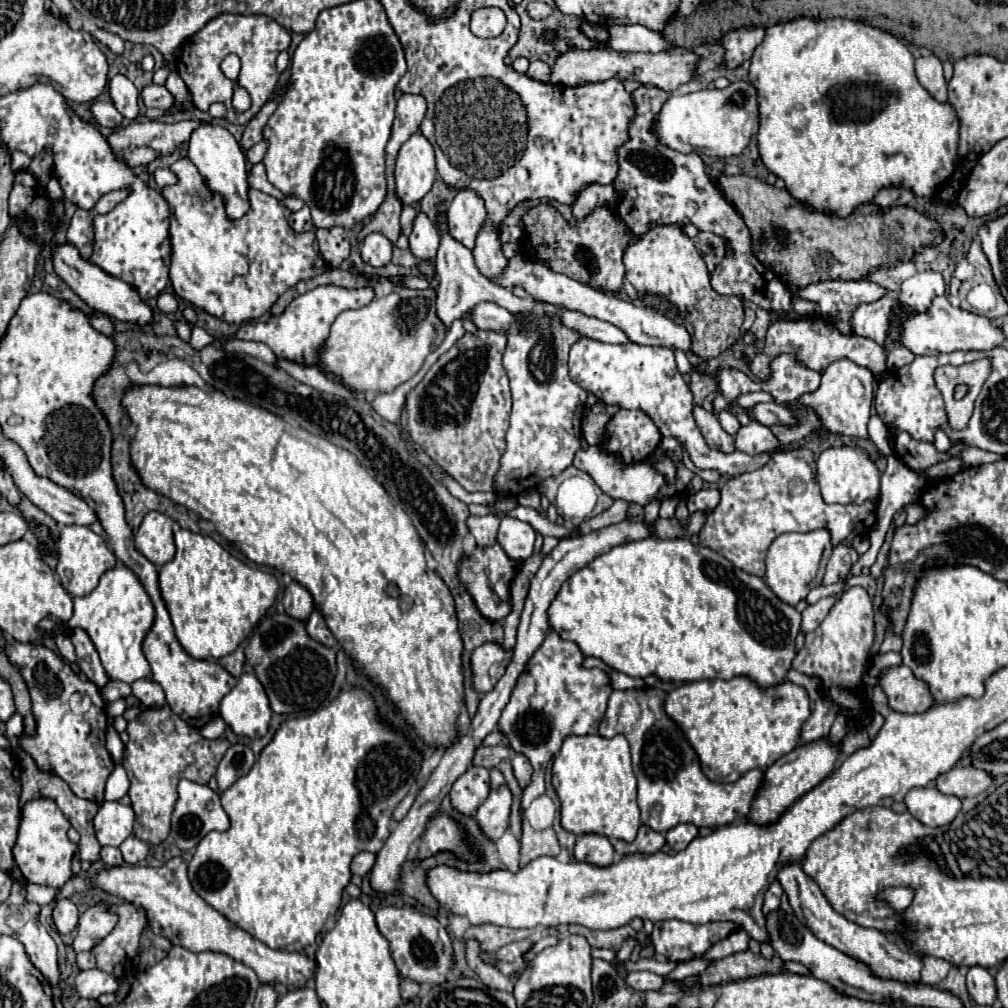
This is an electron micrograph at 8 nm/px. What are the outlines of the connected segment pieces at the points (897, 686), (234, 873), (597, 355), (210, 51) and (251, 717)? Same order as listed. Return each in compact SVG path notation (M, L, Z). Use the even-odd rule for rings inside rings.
M893 665L889 667L881 679L879 685L883 693L887 695L889 707L899 713L923 713L927 711L933 701L927 685L923 681L915 679L911 669L907 665Z
M347 689L341 691L339 697L325 709L309 715L309 717L297 717L289 719L281 725L281 729L275 733L273 741L261 751L257 763L251 767L251 771L235 781L227 791L221 795L221 805L225 813L231 819L231 827L225 833L207 833L201 843L197 845L197 851L189 863L189 881L195 889L195 893L209 903L213 909L217 909L223 917L233 921L235 927L247 931L251 937L259 939L265 945L277 945L283 947L283 951L303 951L307 945L313 945L317 939L317 933L323 929L327 919L337 913L341 903L341 891L351 879L349 863L351 859L361 851L377 853L383 843L389 837L389 825L391 825L391 813L399 805L399 801L409 793L409 785L415 783L415 777L421 767L421 755L407 743L407 739L387 725L383 725L377 719L377 711L373 707L373 699L363 689Z
M581 337L569 349L571 359L571 379L583 389L591 391L599 401L607 405L619 405L621 409L641 409L645 415L653 419L661 435L671 435L687 445L691 461L697 469L715 469L719 473L727 473L731 477L749 471L761 469L770 459L767 453L745 455L733 451L729 455L721 451L713 451L705 445L701 431L695 427L693 419L693 393L685 383L683 375L677 371L675 355L671 349L645 347L637 343L601 343L589 337Z
M225 13L225 15L219 15L219 17L211 19L199 33L191 35L191 37L185 41L183 51L181 51L181 57L177 59L177 71L179 71L179 75L183 77L183 81L187 83L189 91L193 93L193 103L195 103L195 107L197 107L199 111L207 111L211 103L223 101L223 103L227 105L227 121L233 123L233 125L245 125L245 123L267 103L267 99L275 93L275 87L279 85L279 79L281 79L279 71L275 69L275 59L277 59L277 55L279 55L281 51L285 51L285 49L289 47L289 43L291 43L289 33L287 33L277 21L271 21L269 17L263 17L263 15L231 15L231 13ZM229 53L235 53L235 55L241 57L241 73L239 73L239 77L237 77L235 81L227 79L227 77L223 75L221 67L219 67L221 61L223 61ZM235 85L243 87L243 89L249 93L249 97L251 97L251 107L249 107L247 111L243 111L243 113L237 113L237 111L233 109L233 105L231 105Z
M243 673L233 691L221 701L221 717L225 723L243 737L261 739L271 721L271 707L267 693L253 673Z

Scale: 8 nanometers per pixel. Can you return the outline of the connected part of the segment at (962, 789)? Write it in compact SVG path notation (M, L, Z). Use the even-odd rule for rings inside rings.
M953 767L951 771L947 771L935 779L935 787L941 793L955 795L959 799L975 797L975 795L987 791L991 787L991 783L993 783L993 777L987 771L975 769L975 767Z

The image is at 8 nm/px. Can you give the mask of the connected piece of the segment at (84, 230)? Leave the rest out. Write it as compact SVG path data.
M77 209L75 215L69 221L69 229L67 229L67 243L79 249L79 255L83 259L91 257L93 251L93 215L89 211Z

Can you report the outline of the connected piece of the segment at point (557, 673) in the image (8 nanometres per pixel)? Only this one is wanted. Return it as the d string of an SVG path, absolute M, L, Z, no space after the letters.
M553 629L547 633L541 647L533 653L527 671L519 677L499 719L499 729L509 739L511 749L523 753L533 765L531 785L543 785L545 767L559 753L567 735L589 735L597 731L611 691L609 675L601 669L585 669L583 653L575 643L563 641Z

